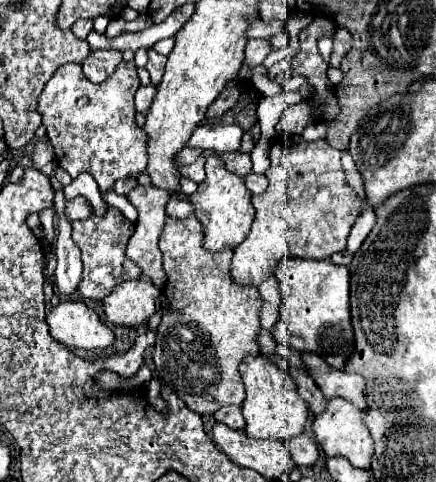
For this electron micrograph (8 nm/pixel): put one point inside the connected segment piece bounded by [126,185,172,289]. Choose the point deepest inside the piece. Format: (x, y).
(143, 249)

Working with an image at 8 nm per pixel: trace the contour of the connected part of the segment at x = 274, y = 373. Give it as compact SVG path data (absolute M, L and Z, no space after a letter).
M248 355L240 365L240 373L246 387L246 399L242 403L242 415L246 419L246 435L252 439L280 439L290 441L306 427L308 403L300 397L294 377L280 371L278 365L264 355Z

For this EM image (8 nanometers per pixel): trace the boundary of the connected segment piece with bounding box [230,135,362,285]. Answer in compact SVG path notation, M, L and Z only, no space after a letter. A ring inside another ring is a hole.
M278 135L270 149L270 167L266 171L268 189L264 195L254 195L252 205L256 219L248 237L236 247L230 273L240 285L260 285L272 269L274 261L284 257L306 257L306 259L328 259L336 251L346 249L346 239L352 223L360 215L362 203L356 191L346 183L342 167L342 151L330 147L326 141L304 141L302 135Z

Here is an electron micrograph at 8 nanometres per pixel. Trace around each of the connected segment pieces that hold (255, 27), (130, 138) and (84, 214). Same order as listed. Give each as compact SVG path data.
M256 19L248 27L248 37L264 37L264 39L268 39L268 37L280 33L282 29L284 29L284 21L274 21L272 25L266 25L262 19Z
M122 61L104 83L92 83L76 63L56 69L38 99L38 111L48 129L48 139L56 151L58 165L66 169L70 177L78 177L86 171L96 179L100 191L106 193L112 191L116 179L146 169L148 135L138 129L134 121L134 93L138 87L140 79L134 61Z
M86 197L70 199L70 201L66 201L64 215L66 215L66 219L68 219L70 223L72 223L72 221L78 221L78 219L88 219L88 217L92 215L92 205L86 201Z

